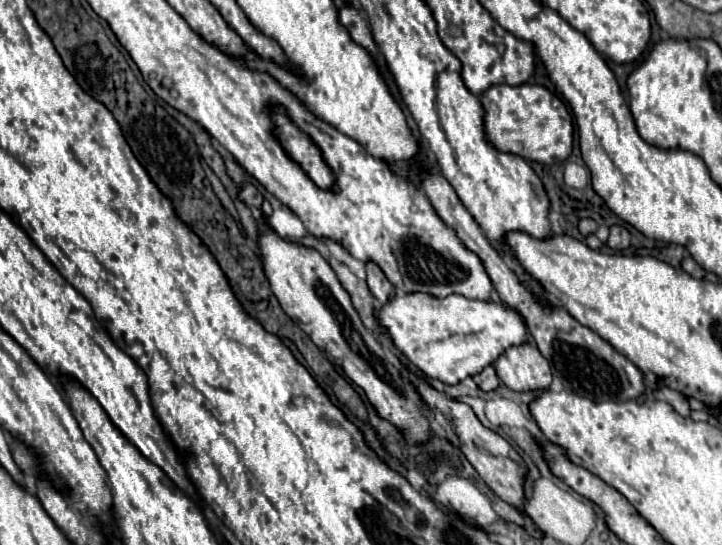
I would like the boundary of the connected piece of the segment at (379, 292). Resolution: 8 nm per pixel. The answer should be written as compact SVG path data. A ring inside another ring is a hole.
M367 263L367 285L381 305L385 305L389 301L389 297L395 295L395 287L389 283L389 279L383 275L383 271L373 263Z

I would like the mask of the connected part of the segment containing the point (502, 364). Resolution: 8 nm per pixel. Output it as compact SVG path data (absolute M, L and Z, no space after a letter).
M535 345L509 347L495 363L497 377L513 391L537 391L551 385L551 371Z

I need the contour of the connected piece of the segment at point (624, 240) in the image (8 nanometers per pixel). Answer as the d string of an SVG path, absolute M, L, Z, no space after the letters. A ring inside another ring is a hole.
M613 225L609 227L609 239L607 239L607 245L615 251L621 251L621 249L627 249L629 247L629 231L625 227L619 227L619 225Z

